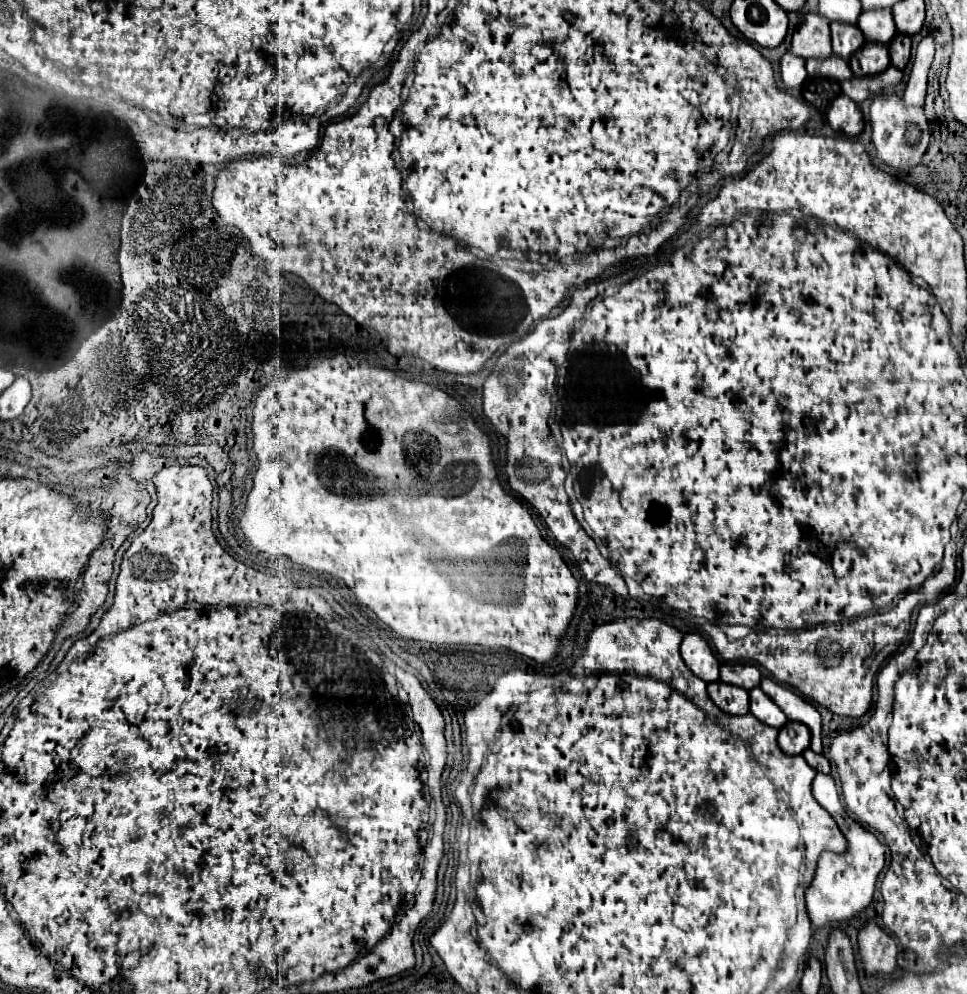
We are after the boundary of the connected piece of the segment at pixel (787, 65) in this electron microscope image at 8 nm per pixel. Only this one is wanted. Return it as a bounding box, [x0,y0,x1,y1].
[781,53,807,87]

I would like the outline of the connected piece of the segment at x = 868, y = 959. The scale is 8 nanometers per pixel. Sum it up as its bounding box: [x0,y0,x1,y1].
[859,921,897,973]

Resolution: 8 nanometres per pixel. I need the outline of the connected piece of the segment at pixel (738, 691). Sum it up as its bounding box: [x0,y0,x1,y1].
[707,681,749,715]

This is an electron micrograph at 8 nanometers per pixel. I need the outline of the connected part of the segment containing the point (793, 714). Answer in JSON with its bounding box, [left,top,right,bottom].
[761,677,821,753]

